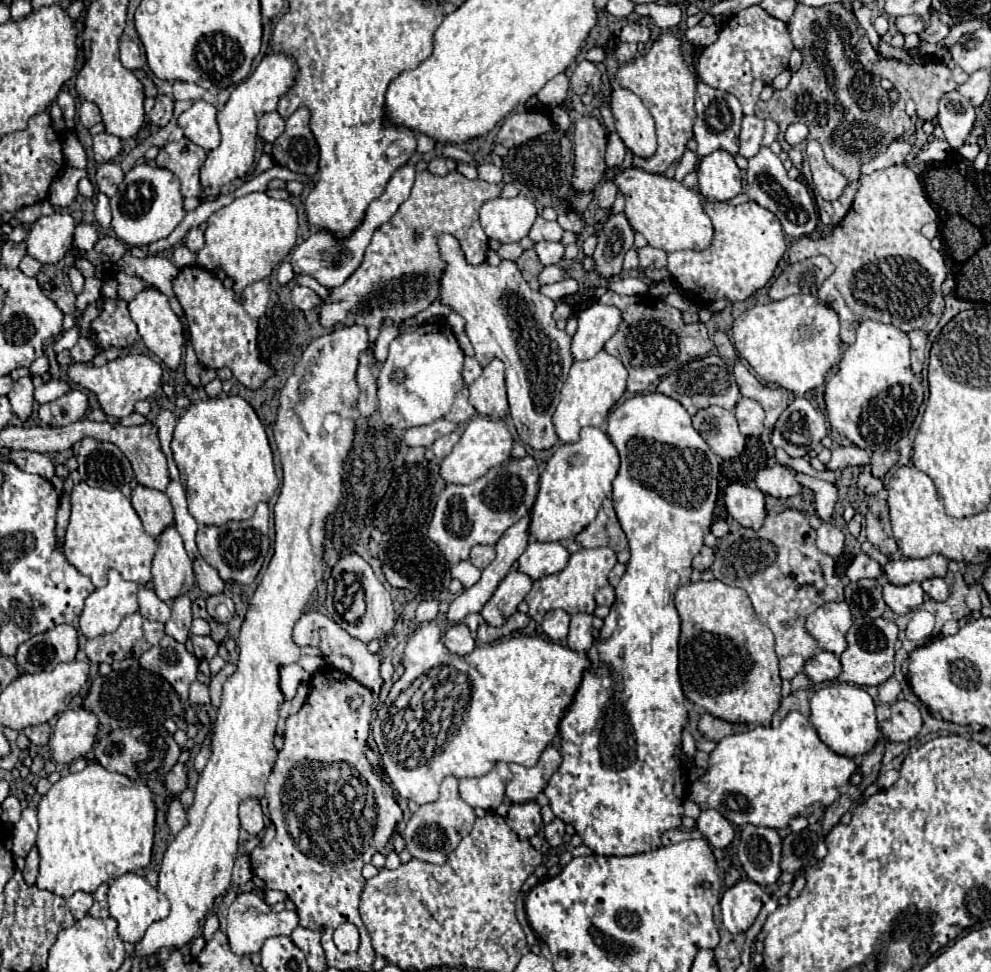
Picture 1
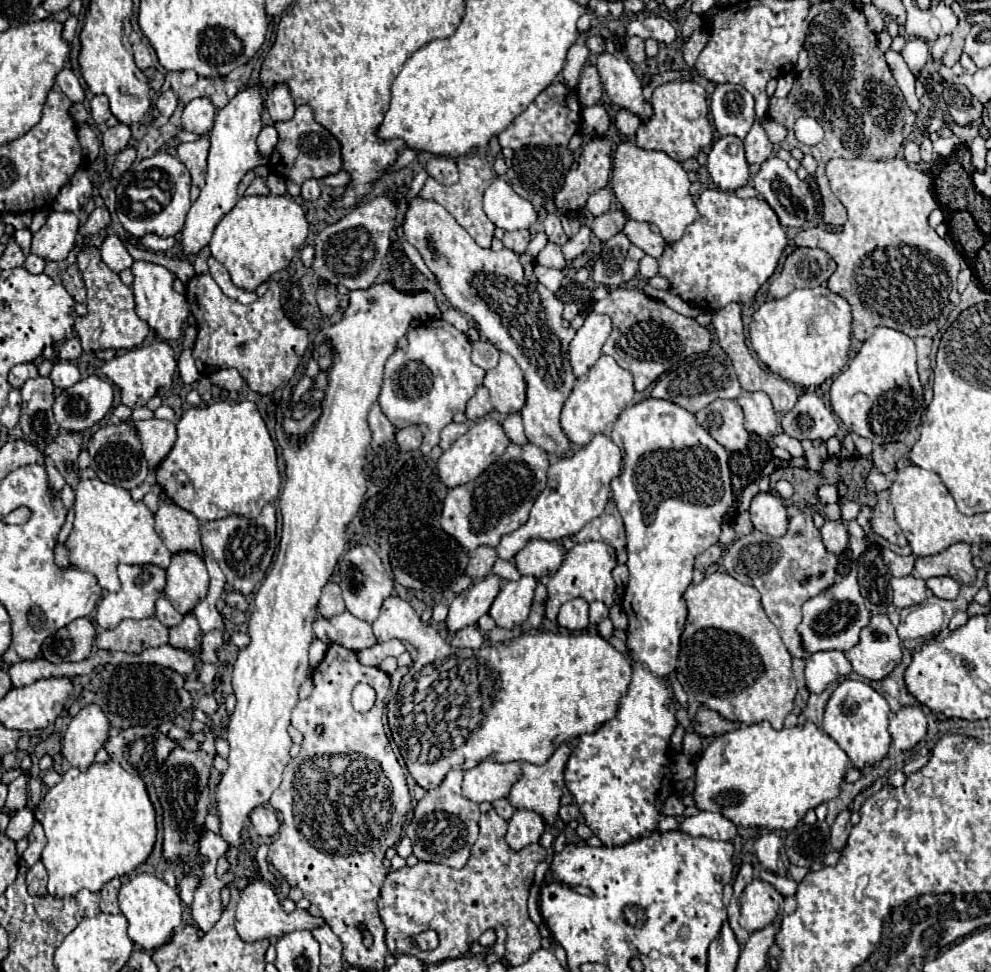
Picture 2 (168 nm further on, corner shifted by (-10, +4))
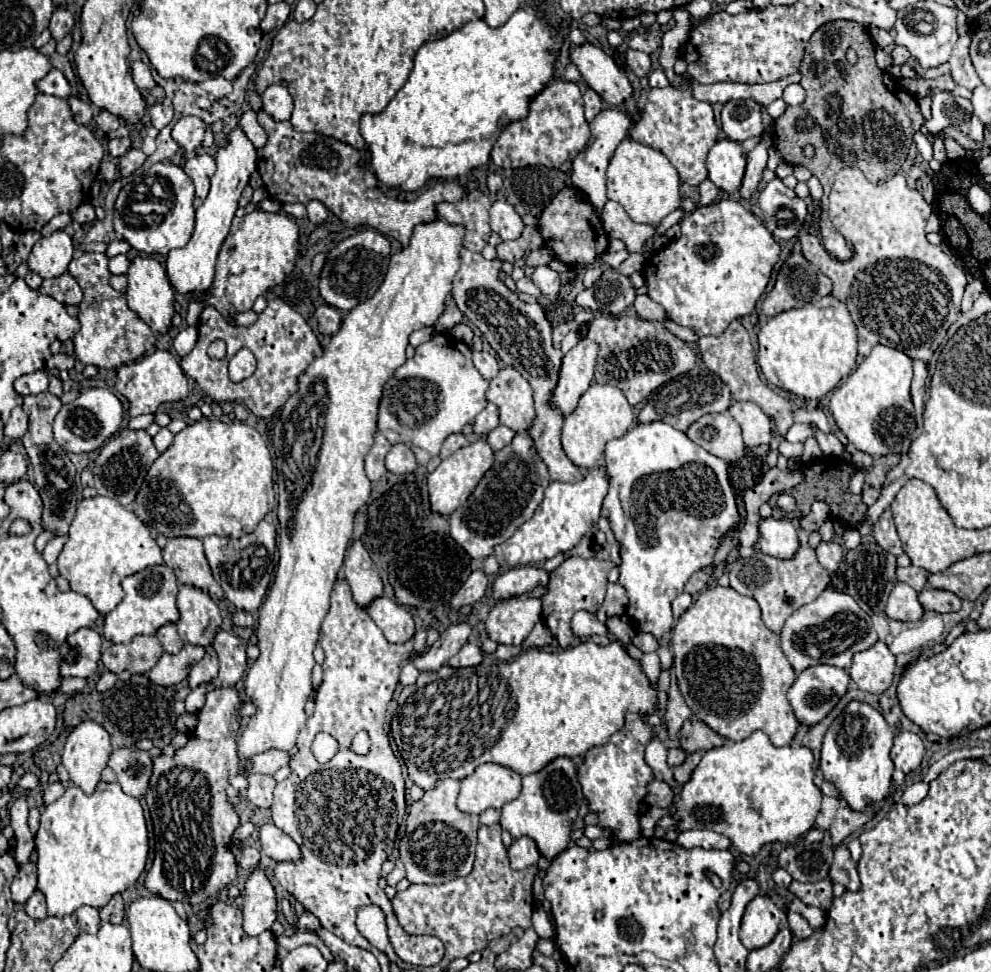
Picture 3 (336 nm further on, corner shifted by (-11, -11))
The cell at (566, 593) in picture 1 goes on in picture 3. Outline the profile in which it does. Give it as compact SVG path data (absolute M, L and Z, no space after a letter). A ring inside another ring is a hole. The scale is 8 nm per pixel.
M568 556L556 570L550 572L550 582L546 584L546 594L540 598L542 600L542 620L558 640L562 648L568 648L574 644L574 640L566 640L568 636L572 638L572 628L570 620L574 612L586 610L586 612L598 612L604 594L606 594L606 584L608 584L608 572L614 564L612 562L602 562L596 558L580 558L580 556Z

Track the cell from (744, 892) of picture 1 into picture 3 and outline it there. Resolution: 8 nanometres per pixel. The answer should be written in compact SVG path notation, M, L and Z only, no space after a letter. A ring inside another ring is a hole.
M756 896L744 910L740 940L748 950L762 948L772 942L780 928L780 918L770 910L772 902L768 896Z

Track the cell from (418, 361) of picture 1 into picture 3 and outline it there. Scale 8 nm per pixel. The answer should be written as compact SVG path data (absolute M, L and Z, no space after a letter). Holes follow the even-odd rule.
M436 334L432 340L420 344L416 354L394 370L392 380L396 382L384 384L378 410L378 432L388 436L390 444L402 442L426 450L414 452L419 465L436 456L442 442L450 434L462 432L462 428L468 422L474 422L474 418L488 404L484 396L488 390L488 380L484 380L474 368L470 348L450 334ZM402 416L410 416L410 420L402 420Z

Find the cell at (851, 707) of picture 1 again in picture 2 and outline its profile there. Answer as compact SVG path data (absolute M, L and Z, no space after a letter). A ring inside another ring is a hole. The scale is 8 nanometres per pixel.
M845 679L837 685L825 707L825 719L821 729L847 753L855 767L865 767L881 761L891 745L889 727L889 705L881 693L871 685L855 679Z

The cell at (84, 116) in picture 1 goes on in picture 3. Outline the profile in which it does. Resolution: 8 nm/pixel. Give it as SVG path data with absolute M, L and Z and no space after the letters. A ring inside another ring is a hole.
M102 110L100 112L100 116L98 116L98 126L100 126L100 130L102 132L112 132L112 130L116 130L122 122L120 122L120 118L118 116L114 116L114 114L110 114L110 112L106 112L106 110Z

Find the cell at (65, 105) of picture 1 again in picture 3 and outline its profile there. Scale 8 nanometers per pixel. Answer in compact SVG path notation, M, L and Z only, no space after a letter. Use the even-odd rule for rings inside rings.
M50 68L50 72L36 82L36 88L38 88L42 94L52 94L52 96L58 96L58 98L68 98L68 96L72 94L68 80L66 80L64 74L62 74L60 70L56 70L56 68Z

